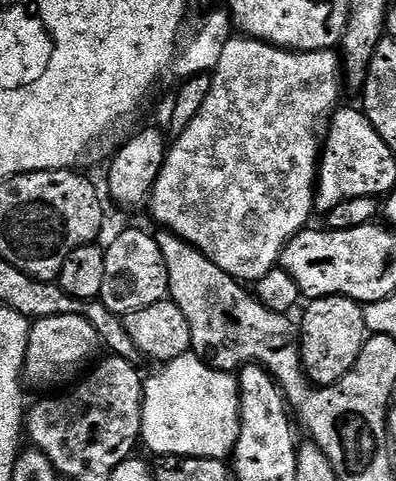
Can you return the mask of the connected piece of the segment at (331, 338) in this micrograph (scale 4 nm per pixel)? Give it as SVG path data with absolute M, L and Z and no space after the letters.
M317 297L307 304L303 306L304 318L298 321L298 348L304 375L316 387L336 385L354 367L370 336L364 306L349 297Z

